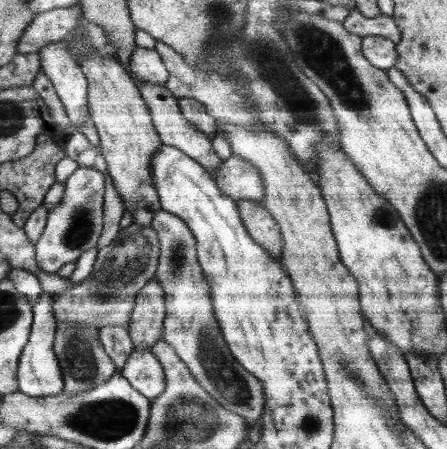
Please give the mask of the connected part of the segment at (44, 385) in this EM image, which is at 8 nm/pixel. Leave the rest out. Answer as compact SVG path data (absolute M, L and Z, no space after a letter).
M42 292L36 300L36 327L32 327L32 343L24 346L24 359L19 359L18 382L20 392L31 396L49 396L59 394L66 385L63 368L60 367L58 356L55 354L55 335L59 323L55 318L54 305L58 293Z

